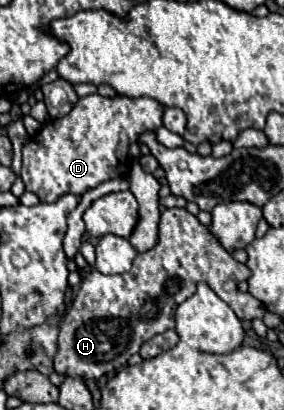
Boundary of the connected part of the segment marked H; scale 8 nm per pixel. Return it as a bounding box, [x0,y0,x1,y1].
[54,208,266,380]

